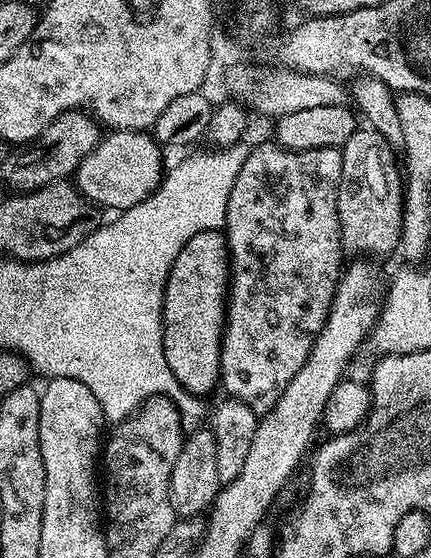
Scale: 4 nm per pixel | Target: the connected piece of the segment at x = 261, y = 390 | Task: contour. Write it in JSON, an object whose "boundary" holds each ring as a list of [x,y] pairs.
{"boundary":[[[270,143],[248,151],[245,166],[241,166],[229,194],[225,225],[231,275],[219,379],[230,399],[245,402],[256,414],[268,412],[289,386],[293,374],[305,366],[313,334],[325,326],[345,264],[337,210],[342,151],[314,148],[294,152]]]}

